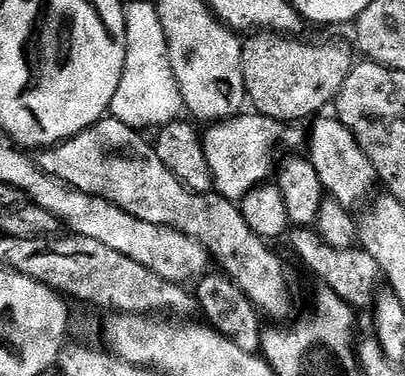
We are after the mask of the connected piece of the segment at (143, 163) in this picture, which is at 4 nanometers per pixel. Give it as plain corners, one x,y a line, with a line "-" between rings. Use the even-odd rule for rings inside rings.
107,116
68,141
43,149
36,163
48,176
116,204
136,220
164,224
164,228
176,228
176,232
192,236
192,240
204,244
213,265
250,297
259,314
269,321
271,318
271,323
285,323
290,314
290,278
281,256
266,247
267,239
256,236
244,224
241,209
231,199
217,192
193,194
160,164
153,145
142,138
145,137
128,124

